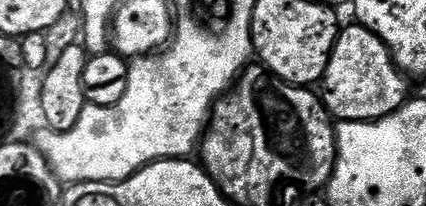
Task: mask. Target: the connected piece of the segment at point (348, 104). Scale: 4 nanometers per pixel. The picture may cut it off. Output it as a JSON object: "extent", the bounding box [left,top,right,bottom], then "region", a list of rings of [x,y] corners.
{"extent":[322,24,409,122],"region":[[[359,24],[345,25],[336,38],[336,43],[330,56],[330,64],[322,79],[322,101],[329,115],[340,122],[373,122],[379,118],[390,116],[394,111],[401,110],[409,101],[409,79],[400,73],[392,53],[386,44],[374,32]]]}

